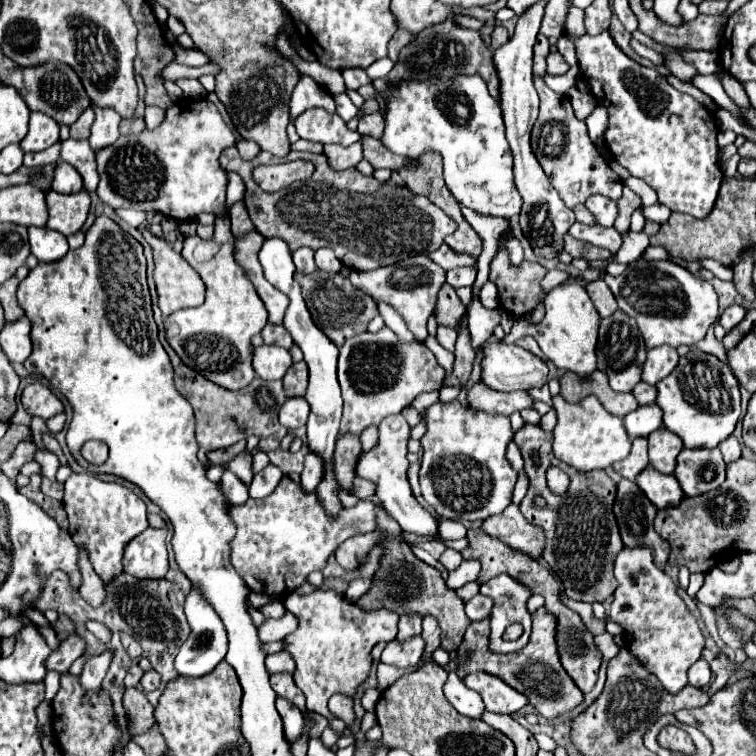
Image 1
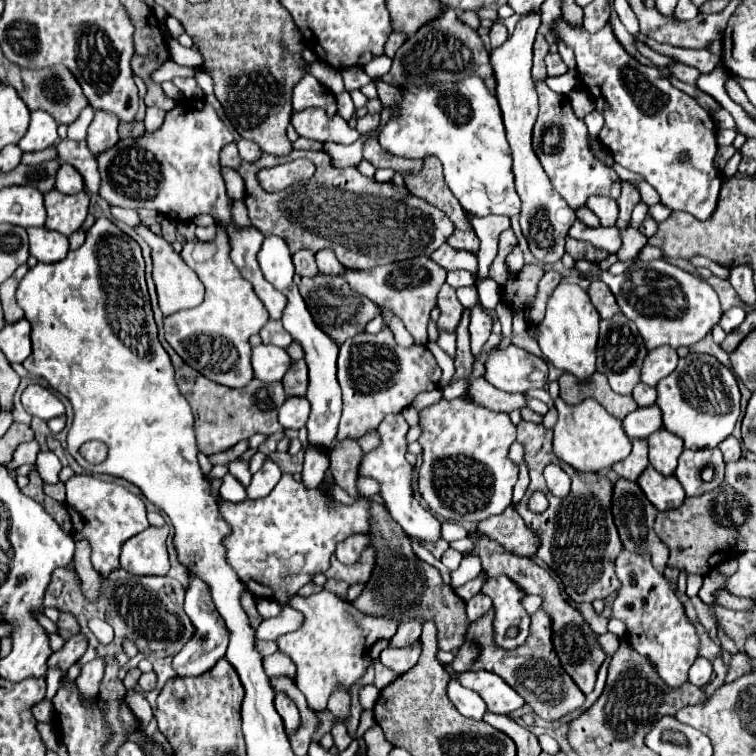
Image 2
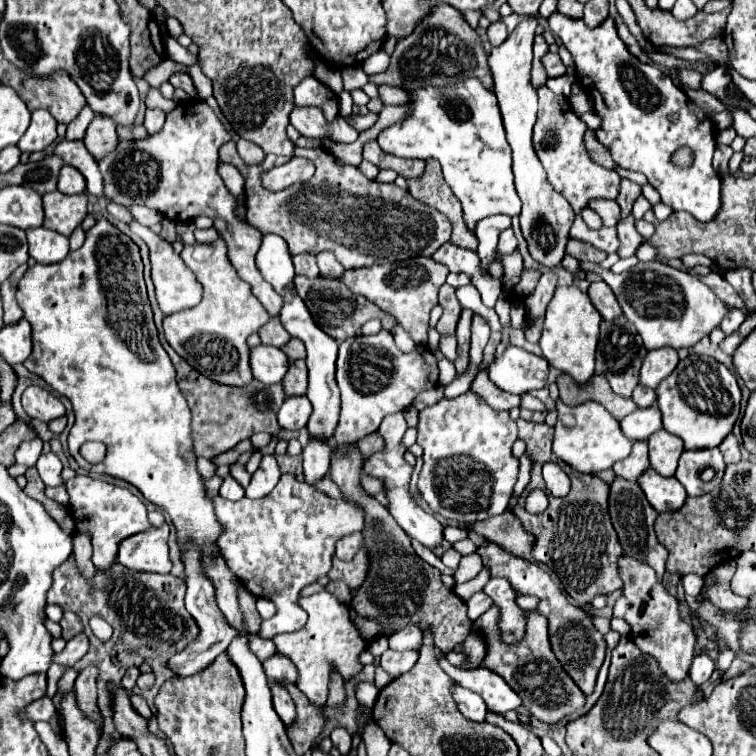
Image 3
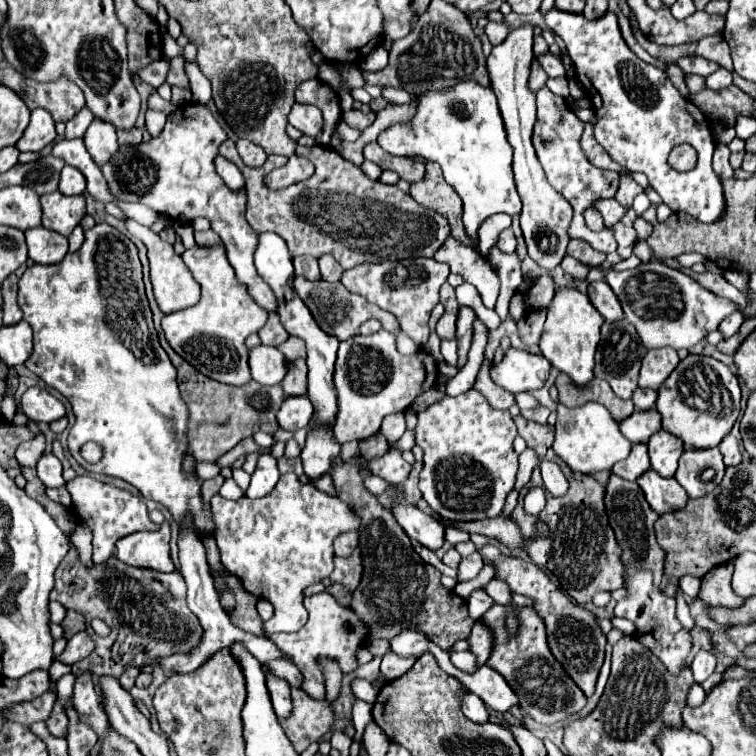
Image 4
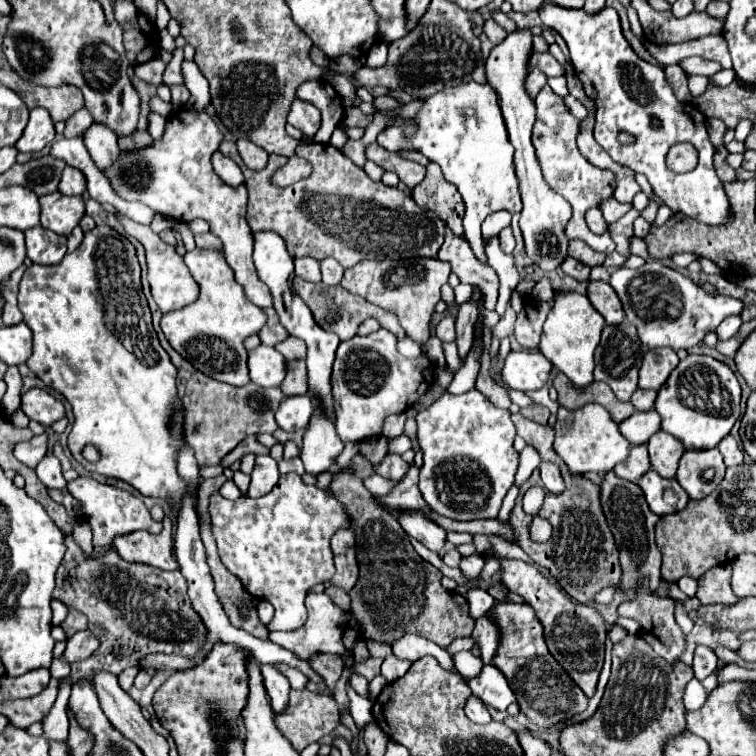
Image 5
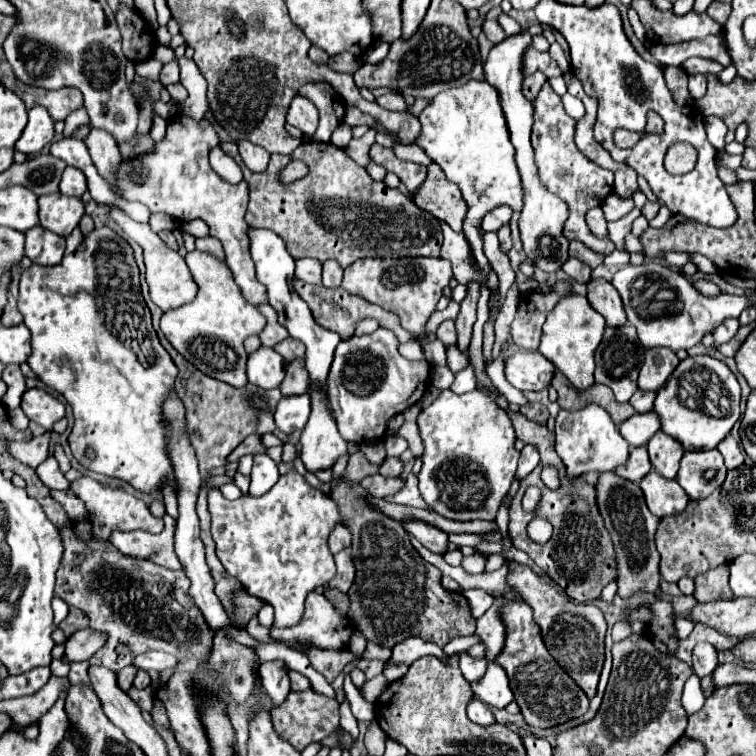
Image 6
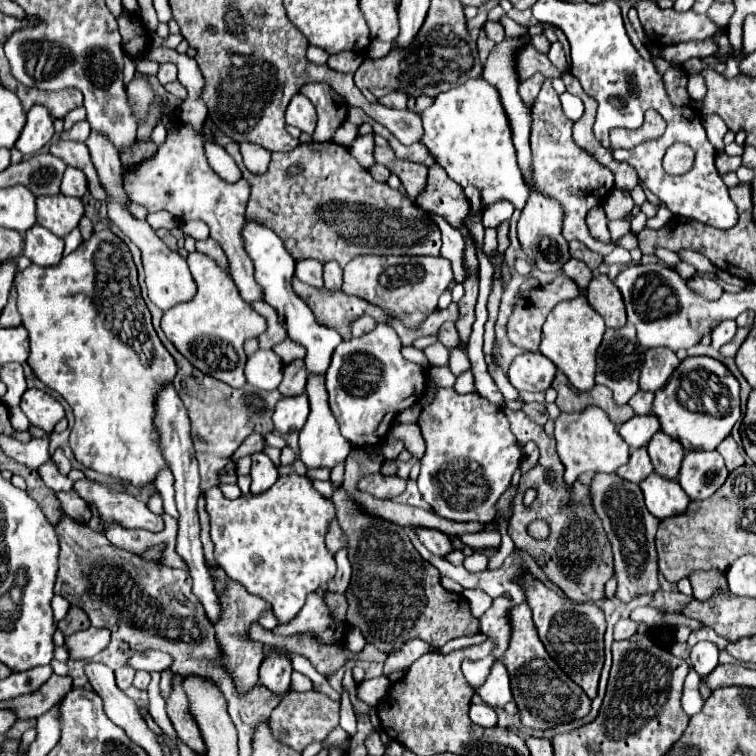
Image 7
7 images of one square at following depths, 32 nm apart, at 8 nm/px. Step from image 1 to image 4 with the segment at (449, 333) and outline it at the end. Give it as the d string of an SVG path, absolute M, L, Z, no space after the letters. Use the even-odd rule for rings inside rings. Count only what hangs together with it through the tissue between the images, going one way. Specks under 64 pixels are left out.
M452 338L452 340L442 340L440 352L442 352L442 356L444 356L444 360L446 360L448 364L456 366L458 356L456 356L456 340L454 340L454 338Z

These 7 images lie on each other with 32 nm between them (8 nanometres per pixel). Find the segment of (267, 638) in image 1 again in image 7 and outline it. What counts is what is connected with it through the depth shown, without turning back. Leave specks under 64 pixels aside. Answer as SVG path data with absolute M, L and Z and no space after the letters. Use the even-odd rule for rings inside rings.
M294 472L280 476L278 482L264 494L246 494L236 500L224 498L220 488L212 486L210 490L206 490L206 510L210 514L210 534L218 564L232 580L240 582L250 594L256 594L270 602L278 624L294 620L302 610L306 596L328 580L332 580L336 572L336 562L324 544L324 536L328 532L330 522L336 518L336 508L334 502L324 498L306 476Z

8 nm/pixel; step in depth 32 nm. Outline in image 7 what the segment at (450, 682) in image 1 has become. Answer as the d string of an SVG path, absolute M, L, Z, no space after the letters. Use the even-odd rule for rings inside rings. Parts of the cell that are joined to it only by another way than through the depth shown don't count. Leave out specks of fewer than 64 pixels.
M470 704L470 720L478 726L484 728L492 728L498 720L496 720L496 712L488 706L488 704Z

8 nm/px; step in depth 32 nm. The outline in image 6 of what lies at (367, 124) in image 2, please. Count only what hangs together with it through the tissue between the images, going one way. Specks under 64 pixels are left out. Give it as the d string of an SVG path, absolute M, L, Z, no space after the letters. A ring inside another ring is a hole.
M346 106L346 113L344 117L344 123L350 125L351 127L356 127L360 125L366 125L364 122L364 113L360 109L354 106Z

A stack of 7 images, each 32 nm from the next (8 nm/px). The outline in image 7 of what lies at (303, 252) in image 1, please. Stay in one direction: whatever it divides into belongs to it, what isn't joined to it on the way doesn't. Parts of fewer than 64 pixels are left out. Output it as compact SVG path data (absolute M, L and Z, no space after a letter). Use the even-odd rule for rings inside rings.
M298 260L296 278L310 286L322 286L322 264L318 260Z

